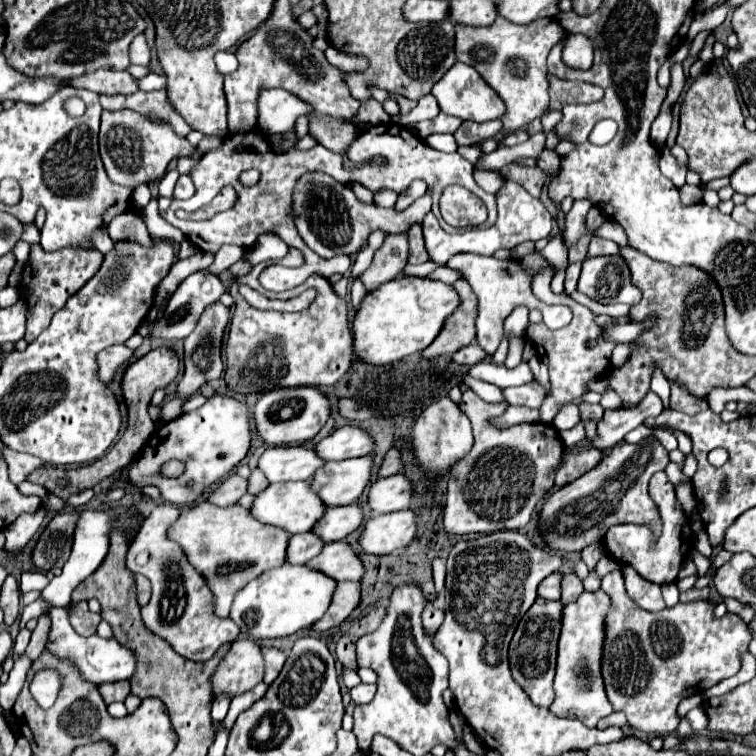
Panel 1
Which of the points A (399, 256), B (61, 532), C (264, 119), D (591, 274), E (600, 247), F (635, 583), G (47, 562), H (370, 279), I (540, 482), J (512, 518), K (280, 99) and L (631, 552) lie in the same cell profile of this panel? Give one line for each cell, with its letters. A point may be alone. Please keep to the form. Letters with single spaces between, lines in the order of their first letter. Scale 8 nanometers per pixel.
A H
B G
C K
D
E
F
I J
L

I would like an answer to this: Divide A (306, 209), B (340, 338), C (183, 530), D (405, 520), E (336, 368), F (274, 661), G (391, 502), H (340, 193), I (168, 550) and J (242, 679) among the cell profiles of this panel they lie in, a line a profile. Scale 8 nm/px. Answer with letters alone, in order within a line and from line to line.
A H
B E
C
D
F
G
I
J

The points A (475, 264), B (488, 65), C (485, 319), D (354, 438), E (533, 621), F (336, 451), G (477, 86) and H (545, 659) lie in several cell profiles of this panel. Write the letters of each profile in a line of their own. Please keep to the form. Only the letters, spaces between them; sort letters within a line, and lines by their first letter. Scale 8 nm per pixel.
A C
B
D F
E H
G

